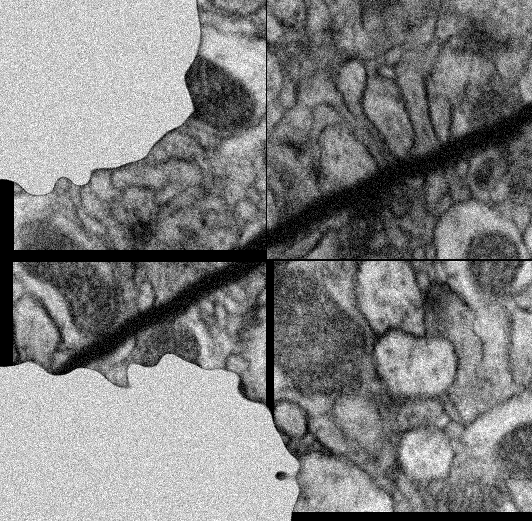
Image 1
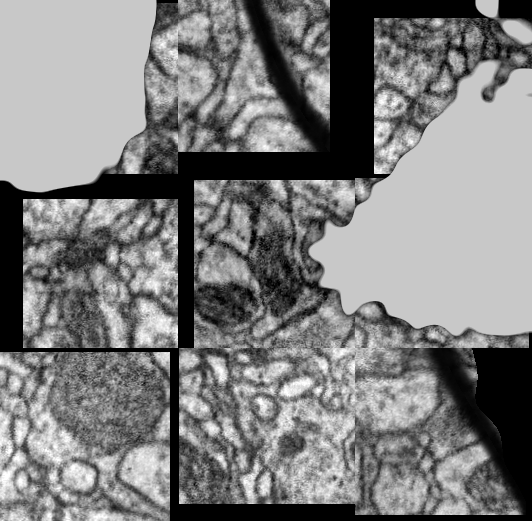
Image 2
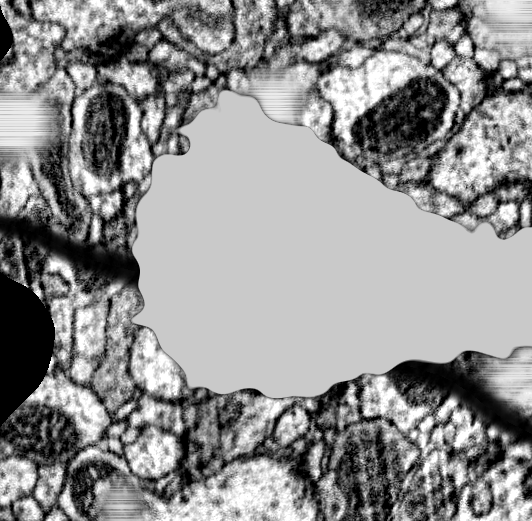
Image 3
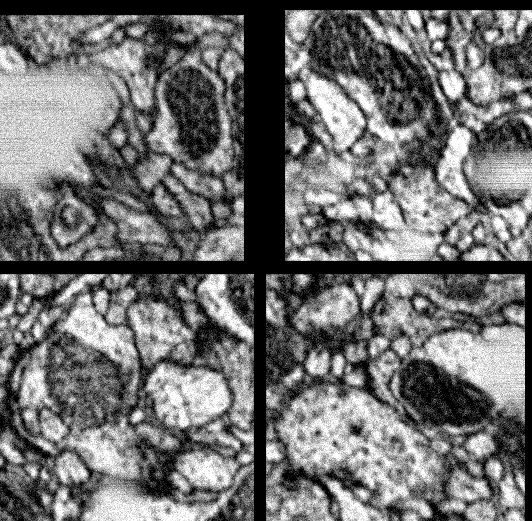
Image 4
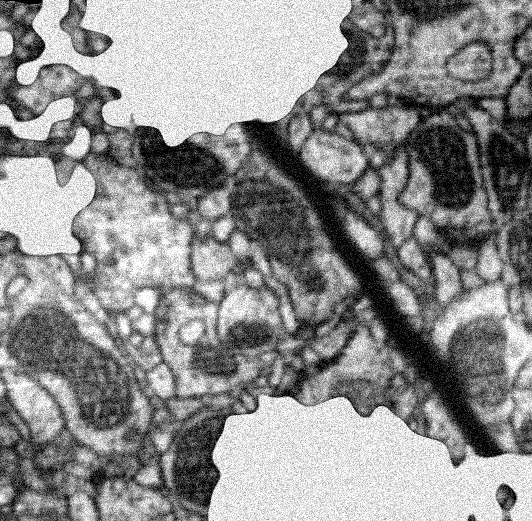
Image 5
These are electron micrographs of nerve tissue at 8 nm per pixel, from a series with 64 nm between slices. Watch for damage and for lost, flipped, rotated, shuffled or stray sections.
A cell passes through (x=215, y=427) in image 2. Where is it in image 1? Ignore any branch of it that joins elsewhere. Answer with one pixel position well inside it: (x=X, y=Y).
(x=95, y=227)

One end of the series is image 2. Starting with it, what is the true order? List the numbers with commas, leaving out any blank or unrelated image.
2, 1, 3, 4, 5

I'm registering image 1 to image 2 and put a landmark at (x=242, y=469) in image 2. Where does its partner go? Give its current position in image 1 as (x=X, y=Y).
(x=122, y=286)

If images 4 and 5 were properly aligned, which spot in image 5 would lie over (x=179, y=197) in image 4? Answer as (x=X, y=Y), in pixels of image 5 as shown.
(x=424, y=258)

